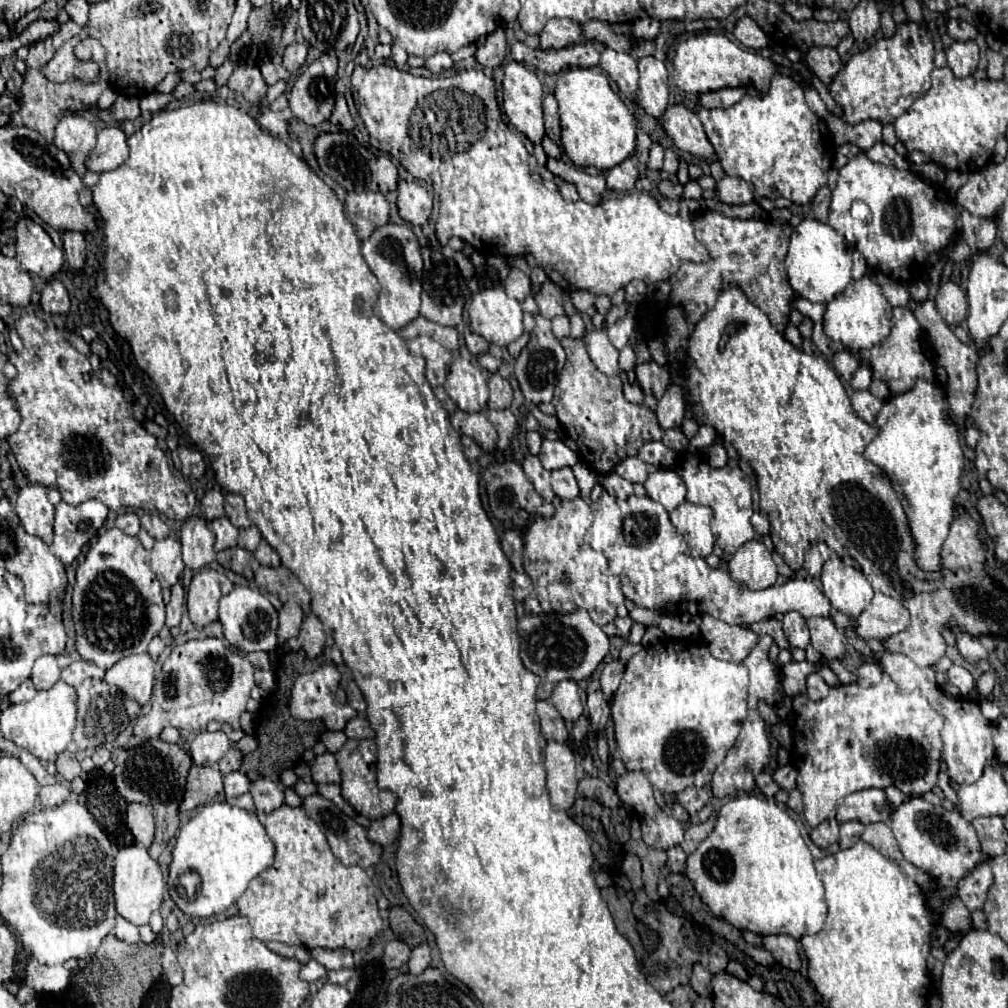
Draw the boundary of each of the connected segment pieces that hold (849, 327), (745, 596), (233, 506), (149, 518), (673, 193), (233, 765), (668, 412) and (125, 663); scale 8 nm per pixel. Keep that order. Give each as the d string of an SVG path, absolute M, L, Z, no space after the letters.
M869 276L855 280L845 288L841 296L837 296L833 302L827 304L825 308L825 318L823 318L823 330L831 340L841 342L849 352L857 354L861 350L869 350L881 340L885 340L891 332L891 314L893 306L889 300L881 294L881 286L875 284Z
M603 490L601 498L593 504L593 514L595 520L587 540L595 550L607 556L609 570L621 578L625 598L633 600L637 606L659 612L664 608L663 614L671 614L673 607L693 616L705 612L733 626L751 626L753 622L791 610L799 612L803 618L829 616L831 612L829 600L811 578L793 578L783 586L753 592L745 588L745 584L735 582L725 570L709 568L703 558L689 556L685 538L673 528L667 510L647 496L629 496L629 500L619 502Z
M227 494L225 496L225 512L227 512L227 518L231 520L231 524L235 528L249 528L251 526L251 520L247 518L243 496Z
M143 514L141 516L141 526L155 538L155 540L163 540L169 536L169 526L157 516L157 514Z
M661 180L659 182L659 194L663 198L679 200L683 196L683 186L677 180Z
M231 748L231 750L221 758L221 762L219 762L219 770L221 770L221 774L225 776L225 774L229 774L229 772L233 772L233 770L239 770L241 760L243 760L241 752L235 750L235 748Z
M673 384L667 388L665 396L659 400L659 404L655 408L655 414L657 414L657 420L663 430L681 426L683 416L685 416L685 402L683 402L683 394L681 394L679 386Z
M149 654L127 656L113 664L105 672L103 680L111 686L121 688L121 692L125 692L131 700L137 700L137 704L145 706L153 690L153 668L155 662L149 658Z

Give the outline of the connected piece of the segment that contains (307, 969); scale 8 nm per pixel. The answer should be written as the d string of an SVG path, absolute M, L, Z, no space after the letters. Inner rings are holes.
M311 960L309 964L305 964L305 966L301 968L299 976L301 976L301 980L305 980L305 982L317 982L317 980L321 980L321 978L327 976L327 970L325 970L321 964L317 964L315 960Z

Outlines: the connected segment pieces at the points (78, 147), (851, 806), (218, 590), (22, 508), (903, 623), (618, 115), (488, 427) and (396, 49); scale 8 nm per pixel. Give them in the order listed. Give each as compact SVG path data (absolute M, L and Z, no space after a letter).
M65 114L55 128L55 146L61 148L79 176L85 176L85 160L95 148L95 126L81 114Z
M877 788L869 790L859 790L849 794L841 808L837 810L837 822L849 822L849 820L859 820L863 824L869 822L879 822L879 820L889 820L891 806L885 800L885 792Z
M203 568L195 572L187 588L189 618L197 628L203 628L217 620L219 598L233 590L234 584L223 571Z
M27 484L19 490L15 512L25 532L39 536L45 544L53 542L53 504L47 500L43 484Z
M877 592L869 604L869 608L857 616L857 636L863 640L885 640L891 634L903 632L909 628L909 610L901 606L901 602Z
M571 68L557 78L555 98L561 116L561 142L575 166L609 170L629 158L635 150L637 120L623 100L613 92L607 76L591 68Z
M455 410L451 414L451 424L465 436L473 438L485 452L495 450L497 442L497 430L493 424L481 414L481 412L465 412L465 410Z
M393 46L393 48L391 48L391 60L395 62L397 68L407 70L407 52L405 52L401 46Z

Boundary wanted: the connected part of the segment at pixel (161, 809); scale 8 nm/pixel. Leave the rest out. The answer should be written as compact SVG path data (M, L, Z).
M151 738L129 750L121 750L117 756L113 778L115 778L115 786L119 794L127 802L151 802L153 806L157 832L155 832L153 844L149 846L149 854L155 860L159 858L159 854L165 850L165 846L169 844L169 840L175 836L179 828L177 808L181 802L181 792L185 788L185 778L189 768L191 768L191 756L185 754L177 744L167 744L159 738Z

